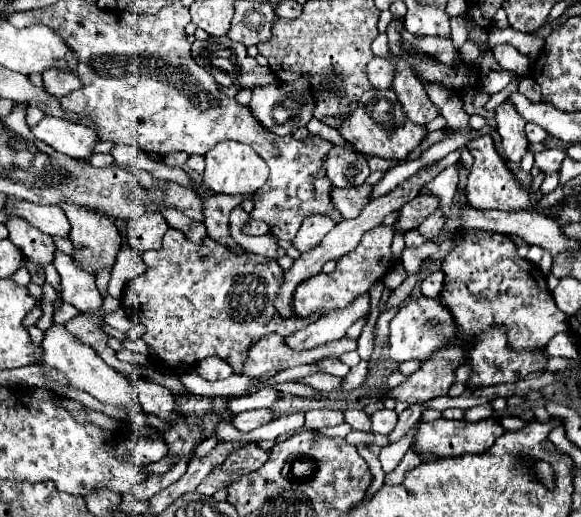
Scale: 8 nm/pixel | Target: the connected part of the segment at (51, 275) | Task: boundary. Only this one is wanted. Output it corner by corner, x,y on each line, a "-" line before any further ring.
52,263
45,265
44,267
46,282
49,283
58,293
58,297
61,298
61,286
60,276

